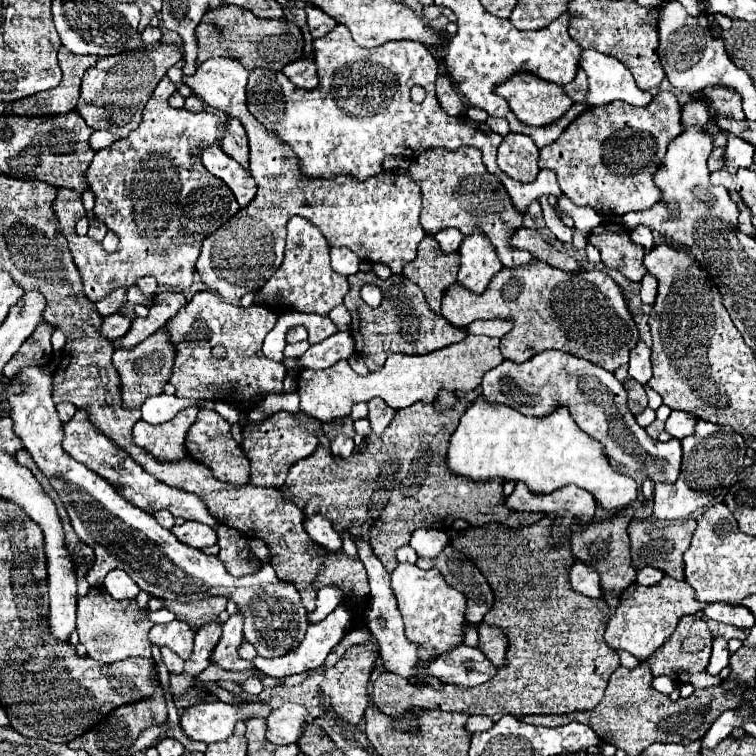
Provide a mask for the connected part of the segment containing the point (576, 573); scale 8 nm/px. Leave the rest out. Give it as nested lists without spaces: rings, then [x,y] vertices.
[[[575,562],[569,572],[569,582],[575,592],[581,592],[583,596],[589,598],[603,598],[601,586],[599,586],[599,576],[595,570],[585,566],[583,562]]]

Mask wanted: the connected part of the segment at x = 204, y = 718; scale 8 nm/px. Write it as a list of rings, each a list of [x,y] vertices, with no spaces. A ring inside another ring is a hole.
[[[209,700],[185,708],[181,714],[181,728],[191,740],[211,744],[229,738],[237,722],[247,722],[251,718],[267,718],[267,714],[271,712],[273,708],[265,700],[243,700],[237,704]]]

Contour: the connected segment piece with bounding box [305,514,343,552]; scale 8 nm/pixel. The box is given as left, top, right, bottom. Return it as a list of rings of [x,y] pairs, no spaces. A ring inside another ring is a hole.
[[[315,514],[309,520],[305,520],[305,530],[315,542],[319,542],[329,552],[341,552],[343,550],[343,542],[341,542],[339,534],[333,530],[331,522],[325,520],[321,514]]]

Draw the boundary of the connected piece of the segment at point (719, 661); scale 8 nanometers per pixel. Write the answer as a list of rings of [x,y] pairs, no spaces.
[[[717,636],[713,640],[713,654],[711,654],[711,662],[707,666],[707,674],[717,676],[729,662],[729,650],[727,650],[727,640]]]

